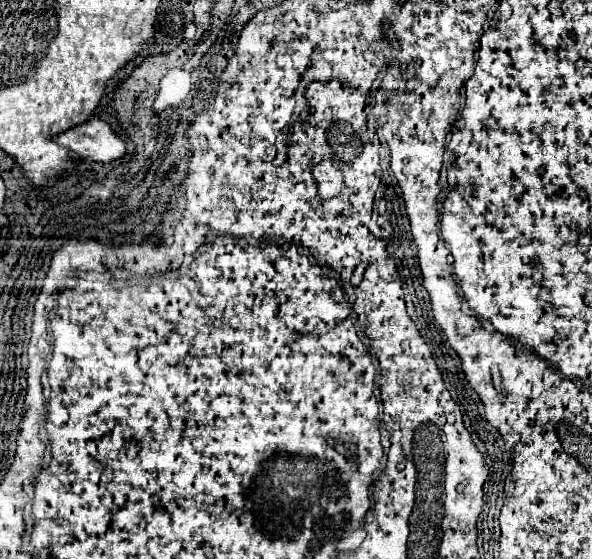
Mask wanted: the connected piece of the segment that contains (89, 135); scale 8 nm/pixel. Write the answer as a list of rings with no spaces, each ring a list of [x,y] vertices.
[[[97,117],[79,127],[65,131],[63,135],[57,135],[55,141],[71,149],[77,157],[99,161],[99,163],[117,161],[125,157],[127,151],[125,141],[111,129],[111,125]]]

